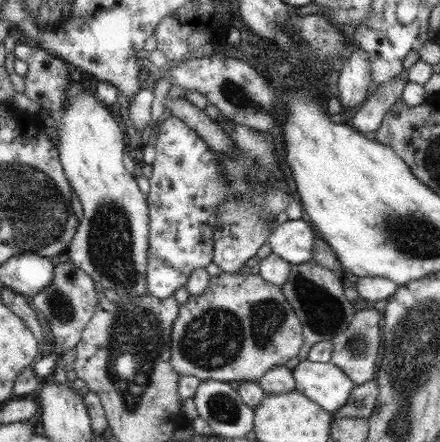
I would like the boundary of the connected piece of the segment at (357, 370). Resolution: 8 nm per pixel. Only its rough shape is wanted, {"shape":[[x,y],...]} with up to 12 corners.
{"shape":[[355,310],[329,363],[356,385],[374,377],[380,315]]}

